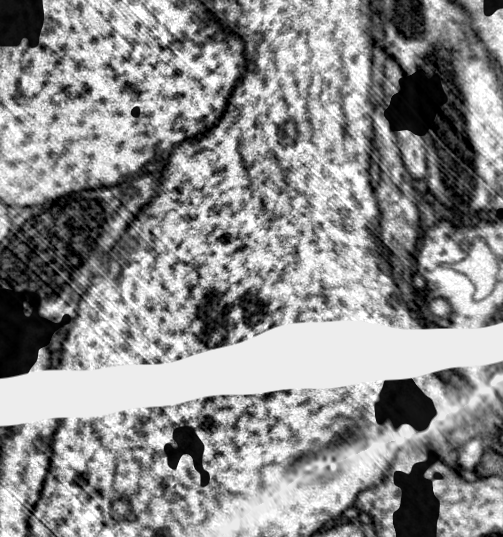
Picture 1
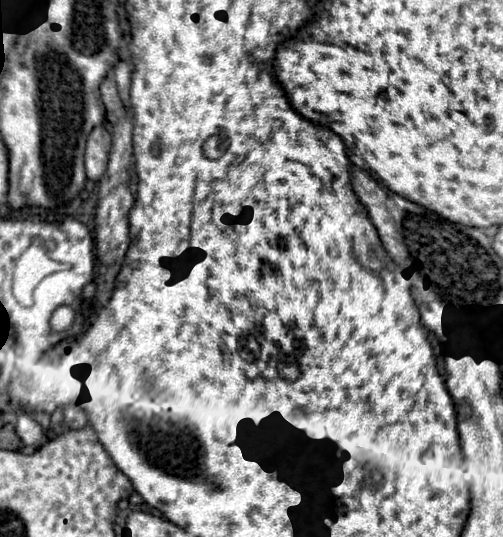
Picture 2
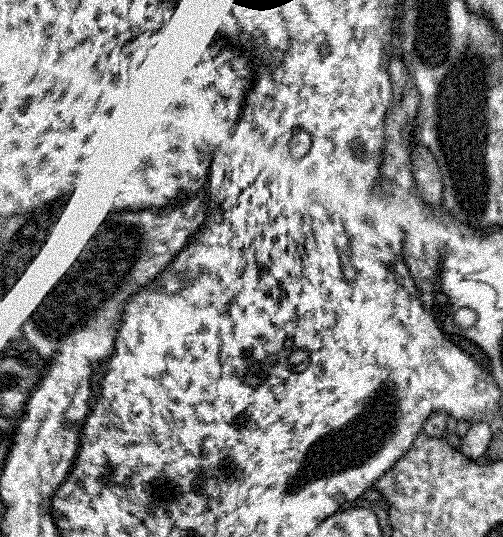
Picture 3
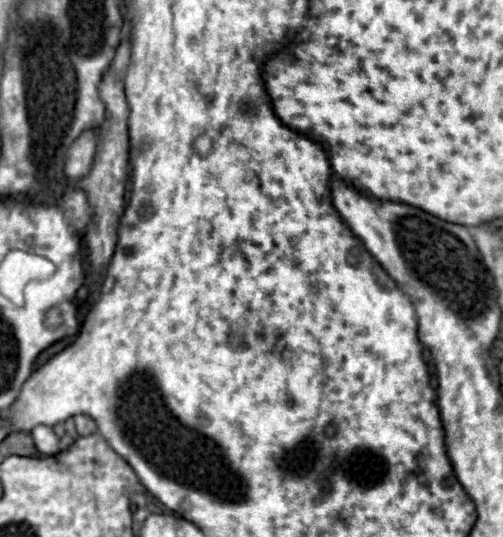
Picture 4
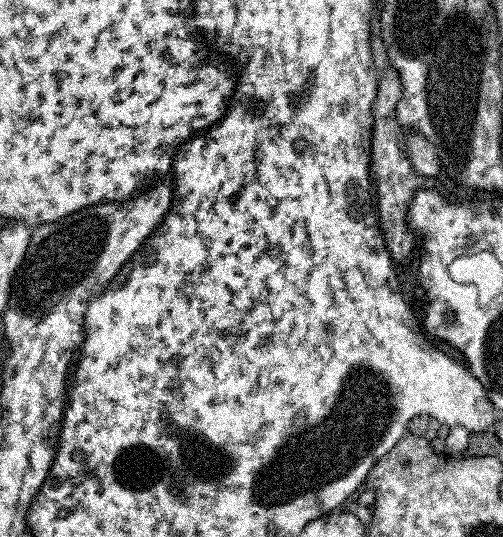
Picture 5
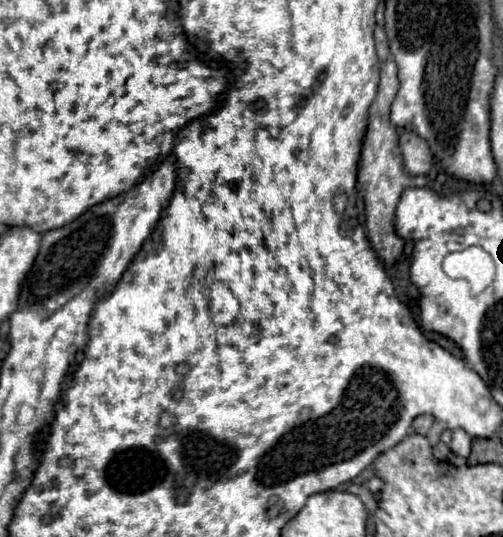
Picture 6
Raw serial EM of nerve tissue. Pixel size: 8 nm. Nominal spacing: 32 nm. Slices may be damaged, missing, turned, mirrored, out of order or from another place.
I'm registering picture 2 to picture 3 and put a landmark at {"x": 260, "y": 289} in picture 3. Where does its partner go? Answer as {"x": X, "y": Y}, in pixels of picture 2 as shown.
{"x": 284, "y": 268}

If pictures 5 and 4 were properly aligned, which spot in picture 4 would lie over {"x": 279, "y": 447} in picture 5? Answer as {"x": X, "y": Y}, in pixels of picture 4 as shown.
{"x": 223, "y": 447}

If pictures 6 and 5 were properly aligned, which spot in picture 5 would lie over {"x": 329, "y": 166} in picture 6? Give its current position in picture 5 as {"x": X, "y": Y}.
{"x": 337, "y": 155}

